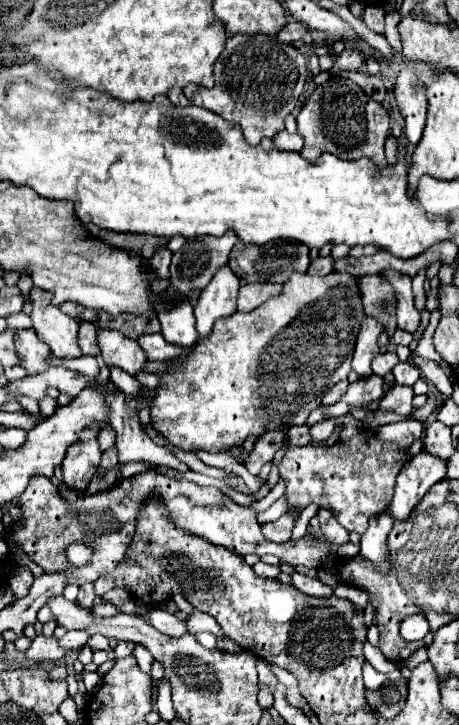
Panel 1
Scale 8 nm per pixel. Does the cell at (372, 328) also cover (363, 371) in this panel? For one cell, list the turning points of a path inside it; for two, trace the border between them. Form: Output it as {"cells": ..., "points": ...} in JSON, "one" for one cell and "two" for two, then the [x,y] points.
{"cells":"one","points":[[359,350]]}

